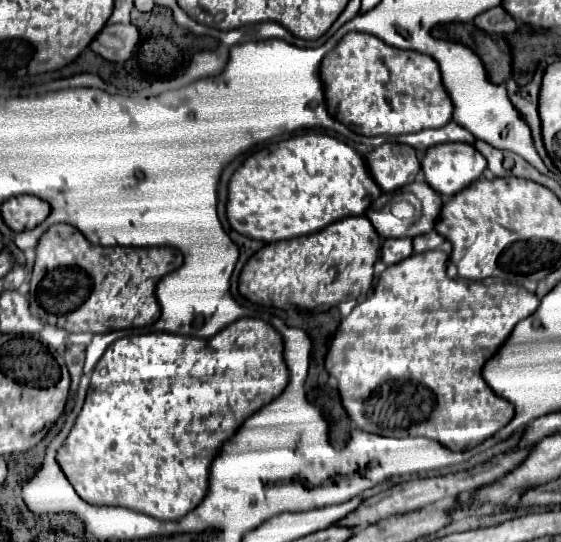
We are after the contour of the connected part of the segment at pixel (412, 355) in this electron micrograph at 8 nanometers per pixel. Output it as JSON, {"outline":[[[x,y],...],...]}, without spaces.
{"outline":[[[432,250],[432,252],[422,252],[422,254],[412,254],[408,256],[404,262],[398,262],[396,266],[390,266],[386,268],[378,282],[376,282],[376,288],[374,288],[374,294],[364,300],[362,304],[358,304],[354,308],[354,312],[350,316],[346,316],[332,340],[332,346],[328,350],[328,356],[326,356],[326,370],[330,376],[334,376],[338,380],[338,390],[340,390],[340,396],[342,396],[342,404],[346,408],[346,412],[350,414],[350,418],[354,420],[354,424],[366,432],[372,432],[372,434],[386,434],[386,436],[392,436],[392,438],[408,438],[408,436],[424,436],[424,438],[432,438],[444,446],[448,446],[450,450],[456,450],[456,452],[464,452],[468,448],[474,448],[478,444],[482,444],[484,440],[492,438],[498,430],[502,430],[510,418],[514,416],[514,406],[496,396],[492,392],[492,388],[484,382],[482,378],[482,366],[488,362],[488,358],[492,358],[492,354],[496,354],[496,350],[504,344],[504,340],[510,336],[510,332],[514,330],[514,326],[528,318],[530,314],[536,312],[536,308],[540,306],[540,300],[536,294],[524,290],[522,286],[506,286],[506,284],[490,284],[490,286],[484,286],[484,284],[478,284],[478,282],[458,282],[458,280],[452,280],[446,276],[446,262],[448,262],[448,254],[446,252],[438,252],[438,250]]]}

